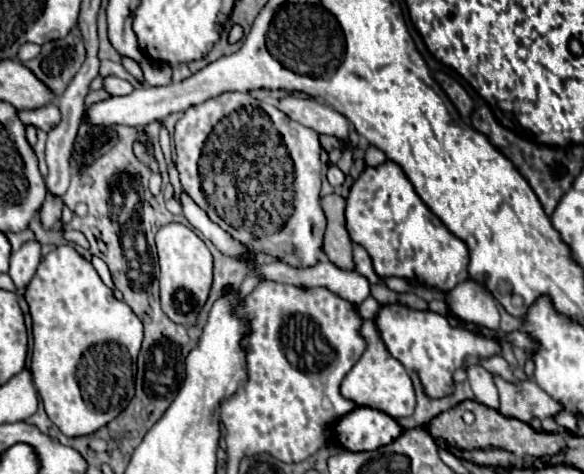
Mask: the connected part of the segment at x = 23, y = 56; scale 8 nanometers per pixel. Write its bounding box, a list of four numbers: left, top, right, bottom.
[19,43,41,61]

